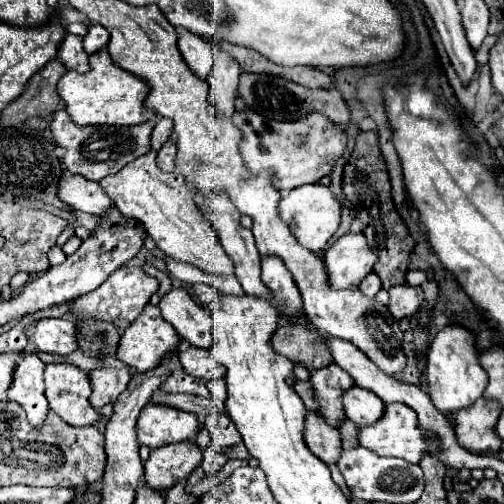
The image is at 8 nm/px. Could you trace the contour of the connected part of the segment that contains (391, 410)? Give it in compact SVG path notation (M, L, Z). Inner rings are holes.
M386 403L384 415L372 423L358 427L358 443L366 449L372 449L378 455L388 455L388 457L400 457L406 459L408 463L418 463L422 453L428 453L428 447L424 445L426 433L418 429L416 425L416 413L404 403Z

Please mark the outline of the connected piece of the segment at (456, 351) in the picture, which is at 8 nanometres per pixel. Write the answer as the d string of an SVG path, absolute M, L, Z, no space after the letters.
M458 325L452 329L442 329L442 333L434 337L426 355L424 375L426 375L424 389L430 395L432 405L446 417L454 417L458 411L468 409L478 397L482 397L488 385L488 375L476 359L474 335Z

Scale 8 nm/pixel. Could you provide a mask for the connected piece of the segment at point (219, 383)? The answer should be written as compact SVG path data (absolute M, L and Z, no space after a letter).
M224 379L208 381L208 389L210 389L210 393L212 393L214 399L220 399L220 401L226 399L226 381Z

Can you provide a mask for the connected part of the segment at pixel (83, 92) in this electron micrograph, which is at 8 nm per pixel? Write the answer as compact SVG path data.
M100 49L90 55L88 73L80 75L76 71L66 71L66 75L58 81L58 93L76 125L140 125L156 119L156 113L148 111L144 105L150 93L148 83L116 65L108 49Z

